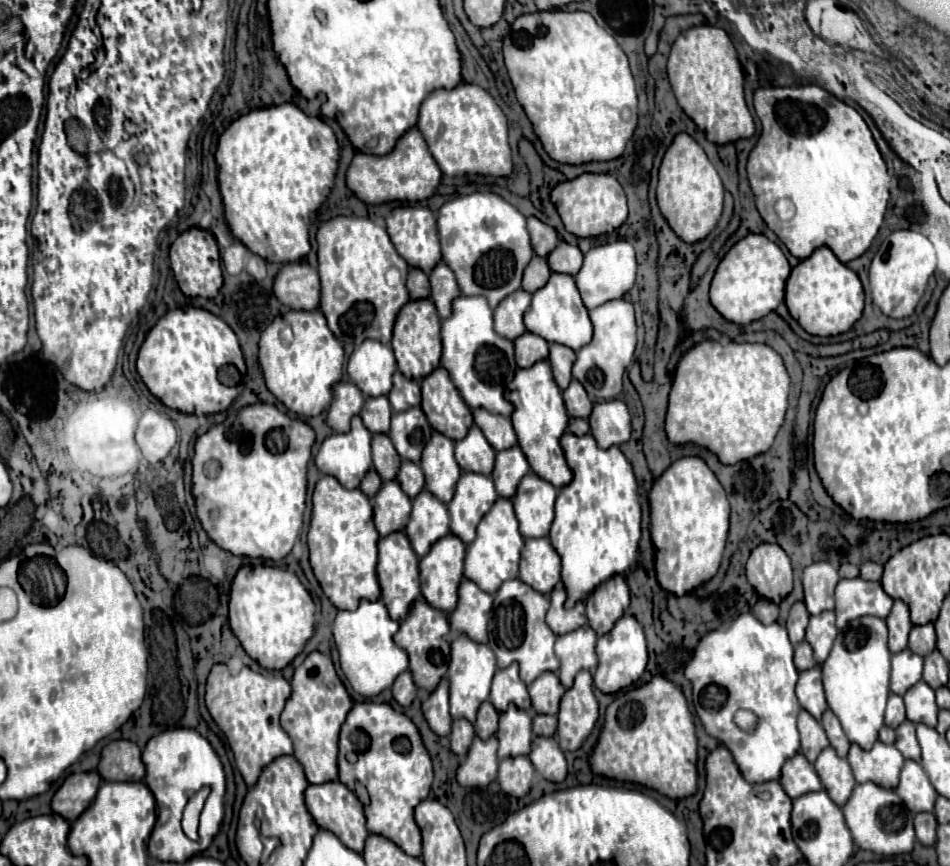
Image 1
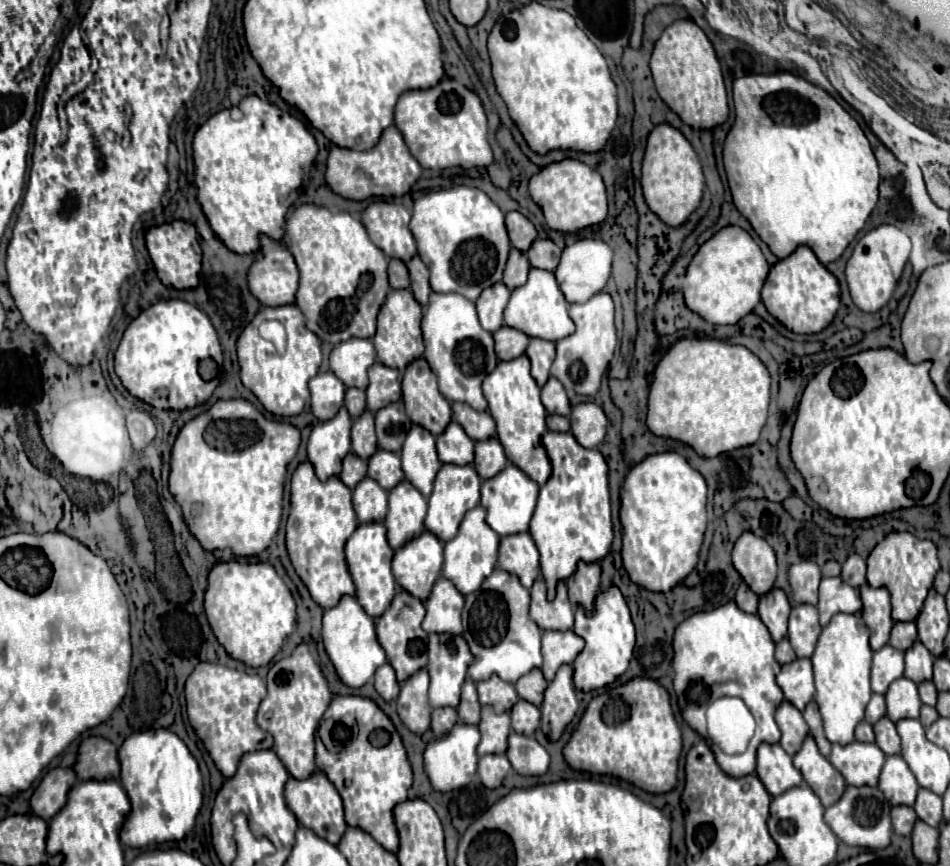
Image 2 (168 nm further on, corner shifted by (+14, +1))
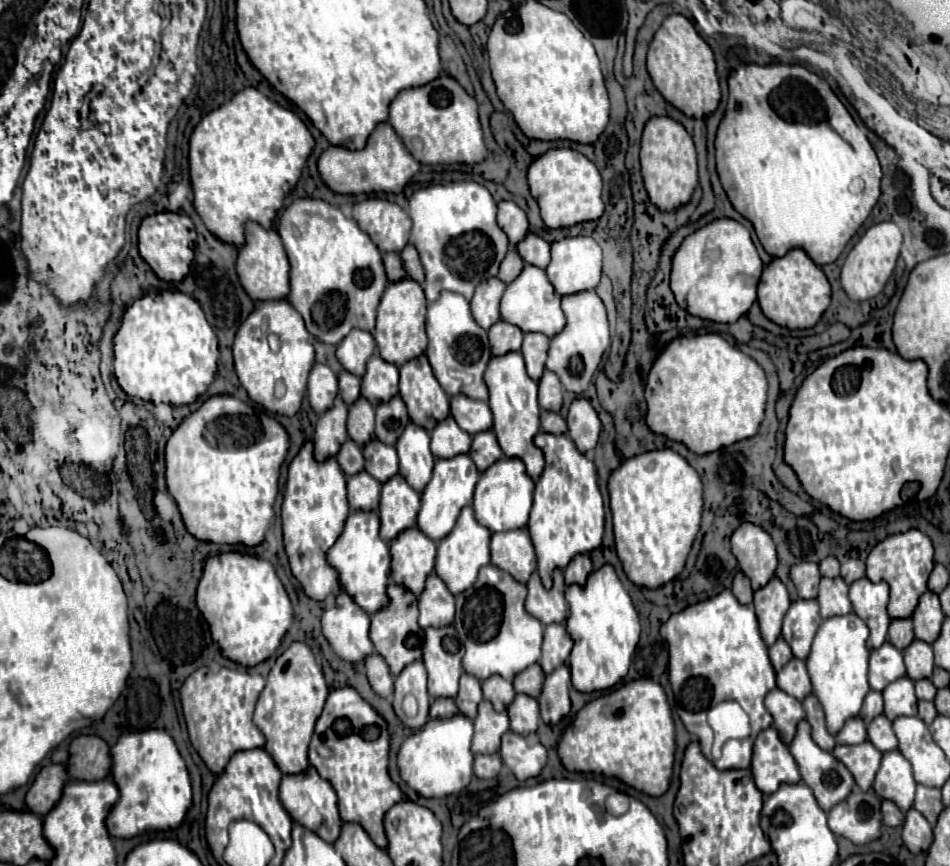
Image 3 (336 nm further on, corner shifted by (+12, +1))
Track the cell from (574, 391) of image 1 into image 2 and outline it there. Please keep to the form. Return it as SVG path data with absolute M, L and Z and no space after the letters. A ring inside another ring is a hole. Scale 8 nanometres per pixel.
M550 376L548 382L542 388L542 404L550 414L560 414L560 416L570 414L570 404L568 404L566 390L554 376Z

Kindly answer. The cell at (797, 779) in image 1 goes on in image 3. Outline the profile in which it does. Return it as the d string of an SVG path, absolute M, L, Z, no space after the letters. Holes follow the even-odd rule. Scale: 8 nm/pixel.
M774 728L762 730L756 738L752 754L752 774L756 786L764 794L772 794L786 782L802 780L788 746L782 744Z

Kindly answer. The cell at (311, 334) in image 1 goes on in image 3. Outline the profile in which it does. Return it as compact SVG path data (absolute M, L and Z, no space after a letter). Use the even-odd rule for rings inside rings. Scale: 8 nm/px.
M286 300L260 302L238 328L232 350L234 350L234 364L240 384L246 388L248 396L256 404L264 406L268 412L282 416L294 416L300 410L302 398L306 394L306 380L316 362L314 360L316 354L310 342L310 334L304 326L304 320L290 306L290 302ZM256 330L264 330L264 332L256 332ZM270 332L282 336L282 348L278 350L278 354L272 354L266 342L266 334ZM278 384L282 384L282 392L278 392Z

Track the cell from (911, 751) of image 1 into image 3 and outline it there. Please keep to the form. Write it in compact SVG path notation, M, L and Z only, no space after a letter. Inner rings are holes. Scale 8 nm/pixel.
M880 714L868 724L868 740L880 750L880 752L890 752L898 748L898 738L892 730L892 722Z

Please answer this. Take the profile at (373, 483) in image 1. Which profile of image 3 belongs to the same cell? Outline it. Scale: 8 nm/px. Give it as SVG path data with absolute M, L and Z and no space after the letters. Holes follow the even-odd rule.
M350 438L342 444L336 460L338 460L338 464L340 464L340 468L342 468L342 472L346 476L354 476L354 474L358 474L358 472L364 470L362 448L354 440L350 440Z

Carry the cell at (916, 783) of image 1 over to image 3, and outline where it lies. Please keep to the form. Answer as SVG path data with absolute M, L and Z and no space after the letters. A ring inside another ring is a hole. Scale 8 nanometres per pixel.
M898 750L886 752L872 788L880 798L894 802L902 812L908 812L916 792L916 780L910 762Z

